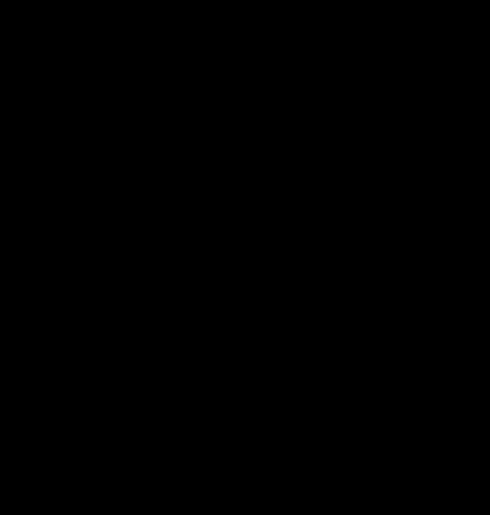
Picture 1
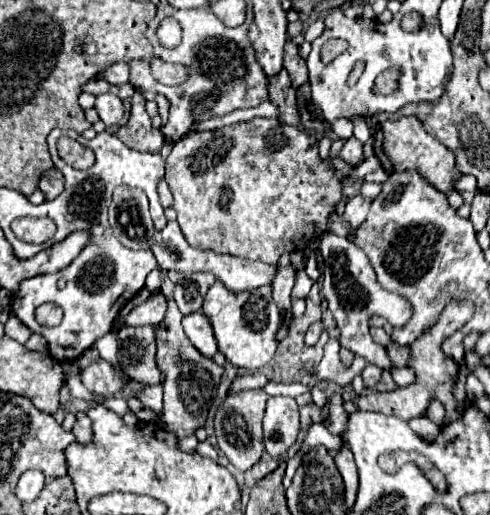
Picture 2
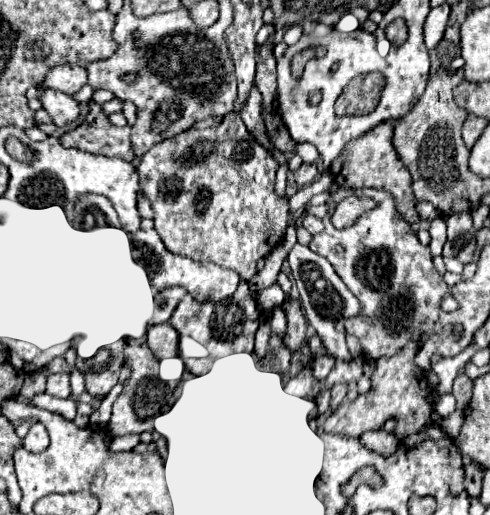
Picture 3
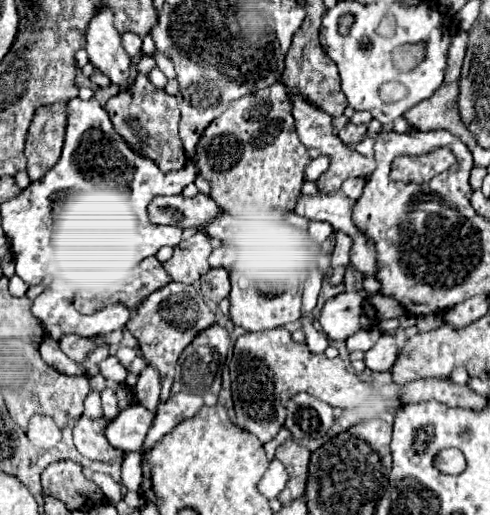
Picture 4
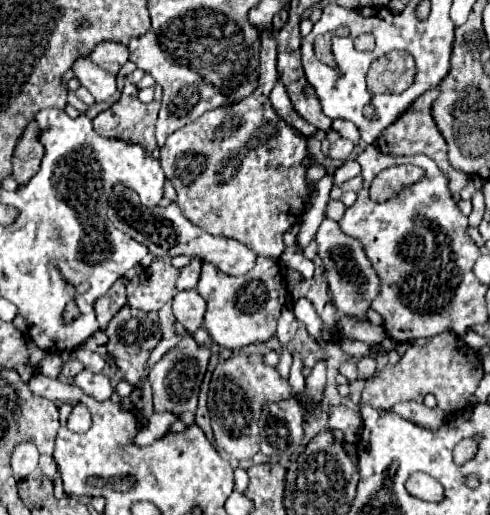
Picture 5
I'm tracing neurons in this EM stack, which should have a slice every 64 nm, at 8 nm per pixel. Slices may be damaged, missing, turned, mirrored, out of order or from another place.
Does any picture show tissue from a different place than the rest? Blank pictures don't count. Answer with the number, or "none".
none

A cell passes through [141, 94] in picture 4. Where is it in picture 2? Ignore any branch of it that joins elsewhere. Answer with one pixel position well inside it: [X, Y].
[139, 134]

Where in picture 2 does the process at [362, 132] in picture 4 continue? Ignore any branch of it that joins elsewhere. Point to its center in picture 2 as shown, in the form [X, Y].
[351, 153]

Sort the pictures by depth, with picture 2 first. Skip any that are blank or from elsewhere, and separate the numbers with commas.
2, 3, 5, 4

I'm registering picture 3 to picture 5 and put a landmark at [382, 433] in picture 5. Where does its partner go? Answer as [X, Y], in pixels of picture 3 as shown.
[341, 472]

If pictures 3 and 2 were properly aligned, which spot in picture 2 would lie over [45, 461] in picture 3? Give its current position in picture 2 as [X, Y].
[99, 461]

